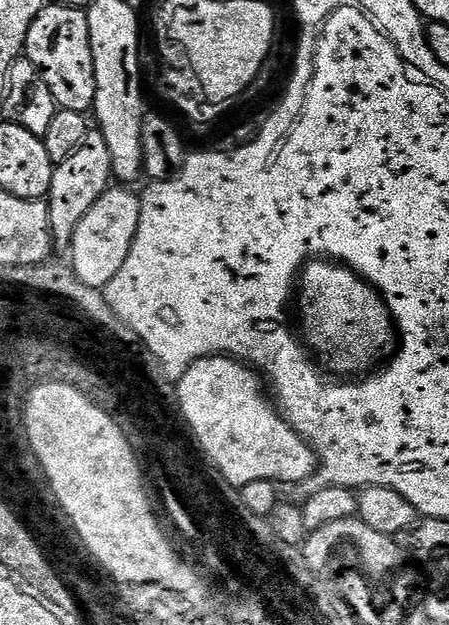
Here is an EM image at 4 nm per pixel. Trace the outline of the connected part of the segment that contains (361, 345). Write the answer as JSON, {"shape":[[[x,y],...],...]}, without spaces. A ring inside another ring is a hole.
{"shape":[[[334,260],[308,261],[297,286],[298,302],[303,309],[302,337],[332,375],[366,375],[396,349],[397,331],[383,297],[347,266]]]}

